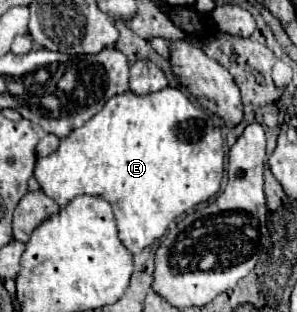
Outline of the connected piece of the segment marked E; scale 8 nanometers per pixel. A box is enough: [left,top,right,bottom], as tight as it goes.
[34,87,224,255]

